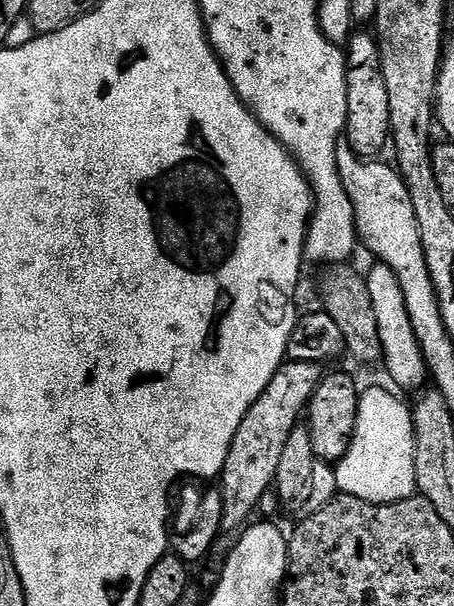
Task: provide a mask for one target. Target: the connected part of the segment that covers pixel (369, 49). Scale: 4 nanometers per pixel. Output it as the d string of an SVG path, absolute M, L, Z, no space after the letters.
M353 33L346 45L347 65L346 84L348 85L348 120L346 137L350 140L352 151L365 160L375 159L390 142L392 129L390 128L390 96L386 93L386 80L382 76L382 64L380 63L380 47L377 39L371 33Z

